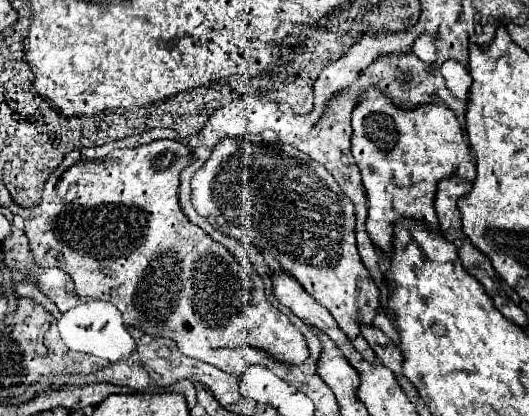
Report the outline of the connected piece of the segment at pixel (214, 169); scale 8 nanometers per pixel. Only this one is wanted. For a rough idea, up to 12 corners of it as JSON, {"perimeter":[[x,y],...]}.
{"perimeter":[[221,139],[195,211],[275,257],[359,335],[379,289],[353,203],[281,141]]}

